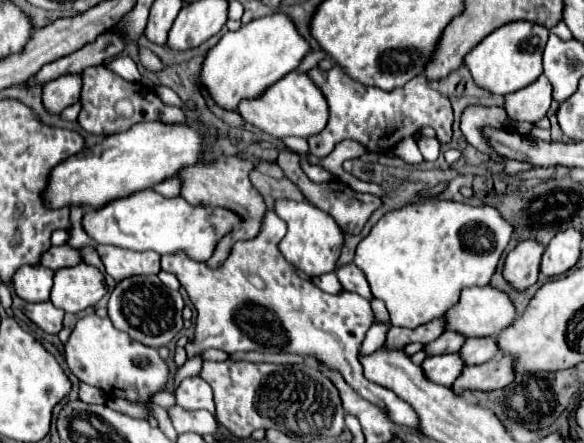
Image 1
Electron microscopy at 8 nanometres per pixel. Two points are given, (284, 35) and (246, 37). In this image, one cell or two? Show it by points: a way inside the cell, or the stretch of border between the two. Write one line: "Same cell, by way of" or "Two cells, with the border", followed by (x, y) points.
Same cell, by way of (264, 29)

